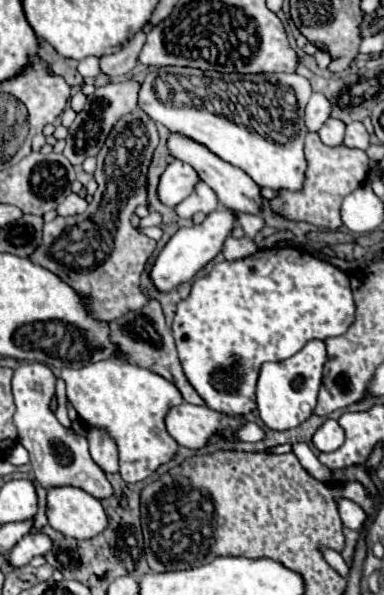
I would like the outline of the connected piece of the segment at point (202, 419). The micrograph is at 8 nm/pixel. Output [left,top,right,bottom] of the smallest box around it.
[164,402,242,448]

